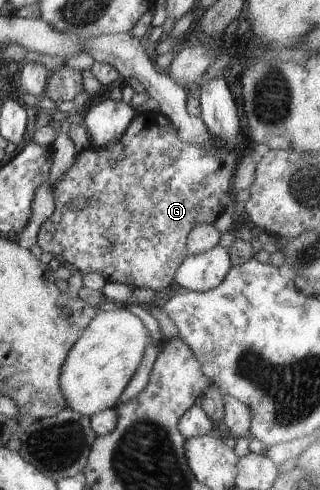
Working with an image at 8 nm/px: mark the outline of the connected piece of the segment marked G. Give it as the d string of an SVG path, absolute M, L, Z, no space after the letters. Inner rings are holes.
M136 112L112 146L88 146L77 153L70 168L53 186L55 209L39 226L35 243L81 274L97 272L105 282L124 283L133 289L150 288L154 292L164 290L187 254L187 234L196 225L212 223L228 204L233 170L241 155L238 148L228 151L220 140L212 138L210 147L182 142L162 113ZM72 198L86 198L86 202L78 210L70 210L66 204Z

